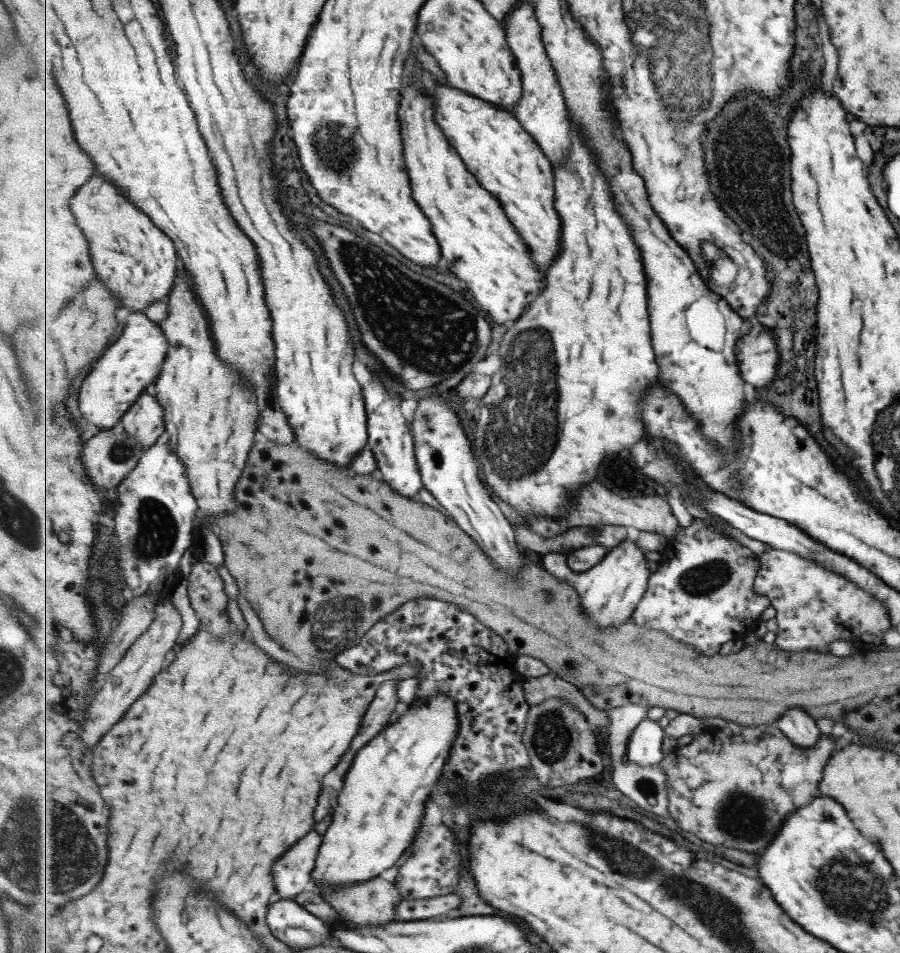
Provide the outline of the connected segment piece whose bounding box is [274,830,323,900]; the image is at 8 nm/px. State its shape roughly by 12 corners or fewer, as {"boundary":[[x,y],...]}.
{"boundary":[[309,832],[275,864],[276,893],[310,889],[322,840]]}

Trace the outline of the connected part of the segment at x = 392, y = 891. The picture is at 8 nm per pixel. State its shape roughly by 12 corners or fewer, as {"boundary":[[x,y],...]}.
{"boundary":[[394,881],[323,887],[349,927],[399,920]]}

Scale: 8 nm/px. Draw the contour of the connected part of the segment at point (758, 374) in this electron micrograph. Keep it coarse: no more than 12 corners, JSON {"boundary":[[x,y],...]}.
{"boundary":[[774,335],[738,340],[739,372],[753,390],[779,371]]}

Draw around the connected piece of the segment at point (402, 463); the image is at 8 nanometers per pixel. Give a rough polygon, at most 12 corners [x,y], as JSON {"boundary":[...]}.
{"boundary":[[372,373],[364,386],[368,448],[401,495],[424,482],[403,398]]}

